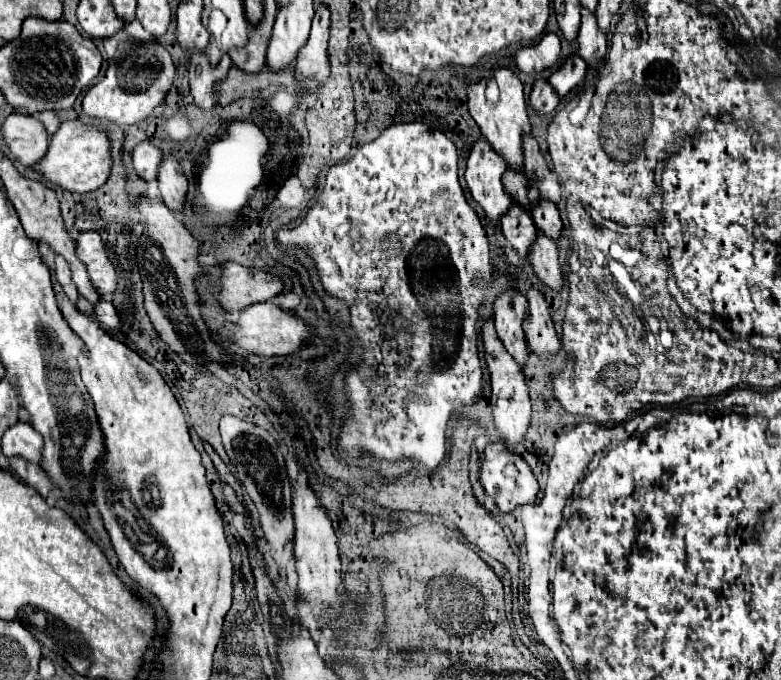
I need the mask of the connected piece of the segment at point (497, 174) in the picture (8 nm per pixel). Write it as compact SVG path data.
M486 139L476 141L468 157L468 167L464 177L474 201L486 211L486 217L492 223L498 223L512 205L502 185L504 171L506 163L490 147L490 143Z

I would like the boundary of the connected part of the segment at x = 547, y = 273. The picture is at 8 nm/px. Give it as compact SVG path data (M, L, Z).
M538 233L538 239L530 251L530 265L534 267L534 273L538 275L538 279L554 293L562 291L564 285L564 275L562 275L562 267L558 261L558 249L554 247L554 243L550 239L546 239L546 235Z

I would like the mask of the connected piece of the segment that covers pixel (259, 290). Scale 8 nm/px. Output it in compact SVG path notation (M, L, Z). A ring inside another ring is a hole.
M222 263L220 289L214 293L224 311L240 311L258 301L268 301L282 291L282 279L248 271L238 263Z

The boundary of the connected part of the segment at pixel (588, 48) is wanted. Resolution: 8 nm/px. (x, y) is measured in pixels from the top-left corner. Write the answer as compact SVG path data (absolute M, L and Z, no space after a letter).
M582 9L582 23L578 31L578 55L586 61L588 67L598 65L606 57L606 33L602 33L596 25L594 13Z

